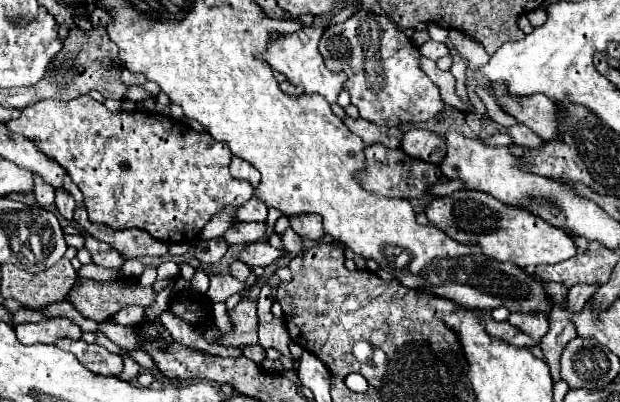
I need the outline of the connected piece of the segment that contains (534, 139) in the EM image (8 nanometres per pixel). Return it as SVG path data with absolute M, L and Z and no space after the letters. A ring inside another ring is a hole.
M514 124L514 126L510 126L510 128L502 128L502 132L510 134L514 144L530 146L530 148L538 148L538 146L542 146L542 140L540 140L532 130L528 130L528 128L522 126L522 124Z

